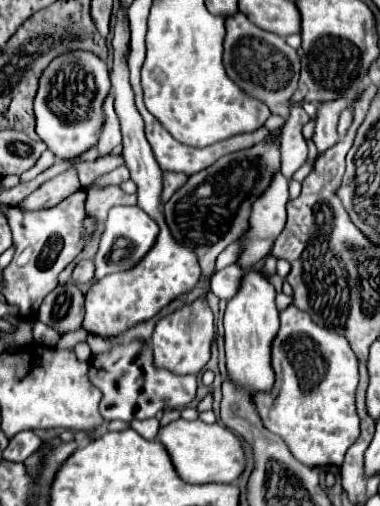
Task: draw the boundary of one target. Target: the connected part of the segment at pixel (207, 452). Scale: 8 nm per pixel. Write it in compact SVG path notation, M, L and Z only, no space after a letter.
M174 420L158 430L158 442L166 446L166 452L174 464L176 474L188 484L208 484L208 482L236 482L244 470L244 450L240 440L232 430L216 424L206 424L202 420Z

